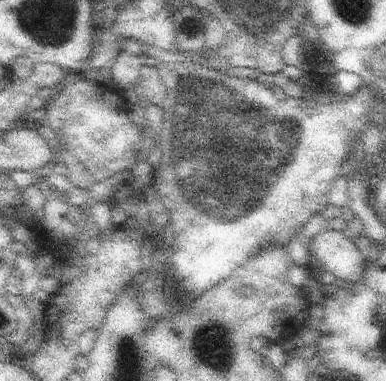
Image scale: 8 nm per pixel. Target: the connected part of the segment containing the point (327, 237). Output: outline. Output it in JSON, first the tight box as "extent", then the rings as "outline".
{"extent":[309,227,367,282],"outline":[[[329,227],[311,239],[309,252],[312,252],[319,269],[332,273],[338,281],[352,282],[352,280],[356,280],[356,282],[360,282],[364,278],[367,258],[351,239],[351,233],[337,232]]]}

